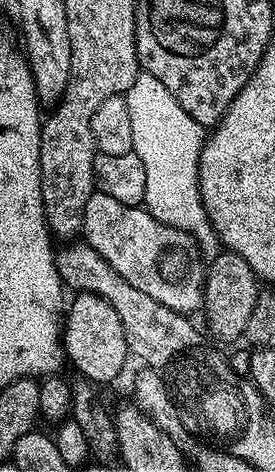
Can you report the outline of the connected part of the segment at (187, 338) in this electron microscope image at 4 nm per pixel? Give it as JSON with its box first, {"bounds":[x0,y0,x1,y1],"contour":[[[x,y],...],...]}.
{"bounds":[55,242,199,369],"contour":[[[85,242],[68,243],[56,251],[55,265],[68,289],[75,288],[76,293],[97,294],[105,298],[113,310],[117,310],[130,355],[134,359],[136,356],[137,359],[144,360],[148,369],[162,369],[162,364],[177,359],[182,352],[189,351],[198,342],[199,332],[190,315],[169,310],[169,306],[161,306],[161,302],[153,302],[149,294],[141,294],[141,290],[129,286],[129,282],[125,282],[125,278],[121,278],[121,274],[117,274],[117,270],[113,270],[113,266],[109,266],[109,262],[105,262],[105,258],[93,250],[93,246]]]}

